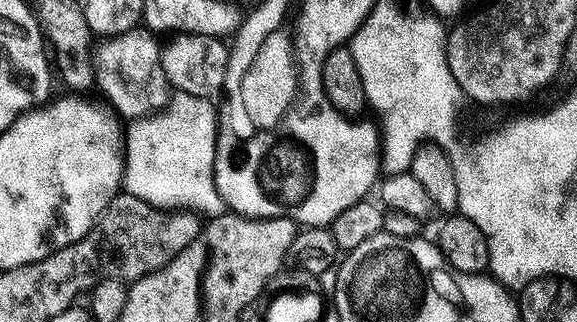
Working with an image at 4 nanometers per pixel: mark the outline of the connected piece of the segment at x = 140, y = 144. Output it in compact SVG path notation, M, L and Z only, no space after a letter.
M173 92L168 104L168 115L149 116L141 122L142 131L125 132L123 148L123 190L148 201L154 207L189 209L207 215L221 214L225 203L215 187L214 165L216 148L216 117L212 103L194 94Z

